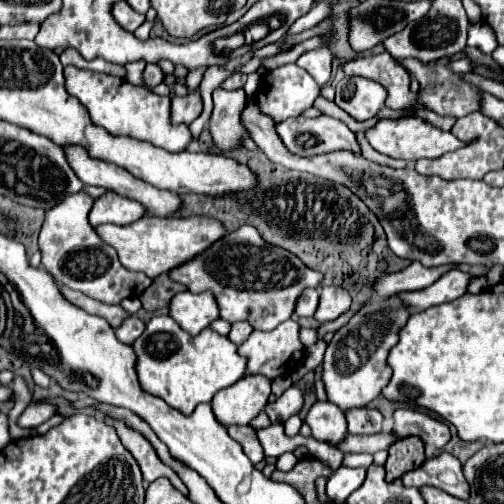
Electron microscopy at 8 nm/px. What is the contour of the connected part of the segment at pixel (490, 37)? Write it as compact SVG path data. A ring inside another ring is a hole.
M481 20L481 22L475 22L475 24L469 26L469 40L467 40L467 46L475 46L475 48L479 48L481 52L491 54L491 52L497 48L495 32L493 32L491 26L485 24L483 20Z

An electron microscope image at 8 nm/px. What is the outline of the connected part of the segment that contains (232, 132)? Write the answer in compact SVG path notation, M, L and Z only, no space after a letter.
M223 90L213 92L213 114L209 120L209 132L215 146L221 152L231 152L243 146L243 140L249 138L241 122L241 112L247 106L247 96L243 90Z

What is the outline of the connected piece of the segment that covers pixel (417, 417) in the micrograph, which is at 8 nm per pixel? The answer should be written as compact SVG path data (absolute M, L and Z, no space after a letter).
M395 410L393 414L393 434L403 436L419 436L425 444L431 444L435 448L443 448L449 442L449 428L447 424L417 412L417 410Z

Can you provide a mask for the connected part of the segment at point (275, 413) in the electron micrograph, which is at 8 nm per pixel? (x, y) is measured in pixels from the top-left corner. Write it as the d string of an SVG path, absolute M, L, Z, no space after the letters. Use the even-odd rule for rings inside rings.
M291 386L279 398L275 398L273 402L267 402L265 412L273 424L275 422L283 424L291 414L297 414L301 410L301 406L303 406L303 394L301 394L301 390Z

